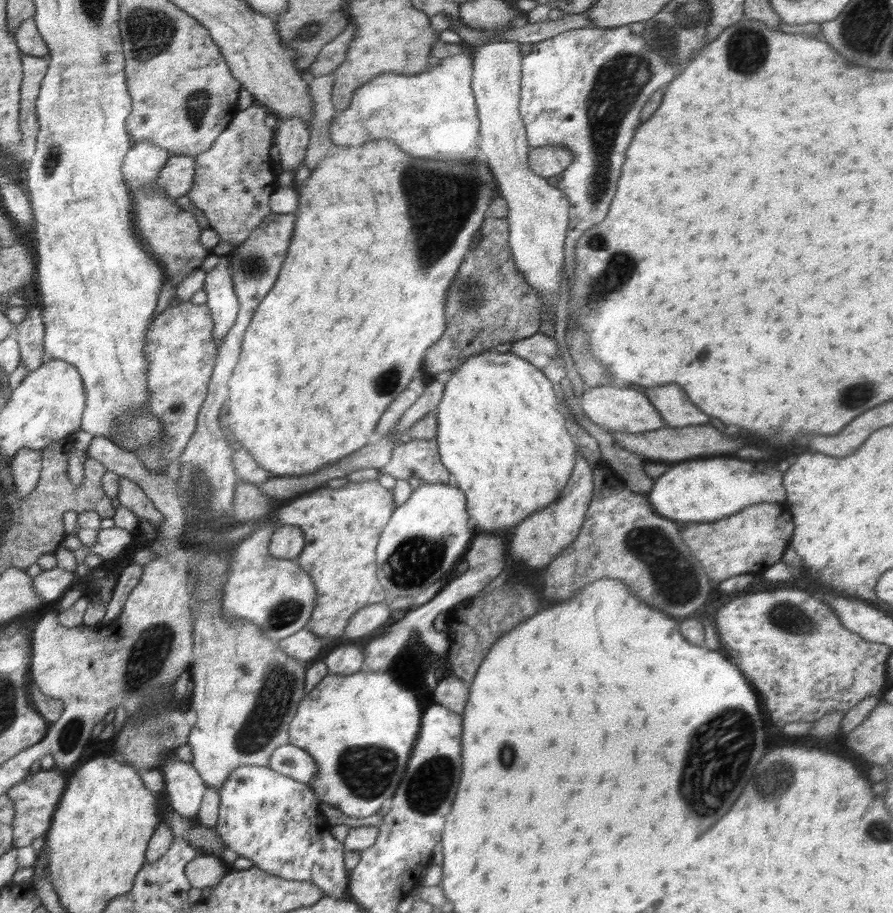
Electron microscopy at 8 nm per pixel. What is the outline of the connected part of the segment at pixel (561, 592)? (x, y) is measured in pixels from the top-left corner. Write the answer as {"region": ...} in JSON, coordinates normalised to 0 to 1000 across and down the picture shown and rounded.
{"region":[[[676,506],[662,510],[665,528],[665,543],[658,551],[658,561],[641,598],[636,598],[609,623],[609,651],[616,657],[639,656],[658,637],[673,633],[690,634],[700,637],[705,646],[726,664],[735,665],[753,677],[767,678],[788,666],[795,646],[801,645],[796,634],[789,628],[784,614],[775,608],[761,587],[756,571],[737,564],[720,541],[708,540]]]}

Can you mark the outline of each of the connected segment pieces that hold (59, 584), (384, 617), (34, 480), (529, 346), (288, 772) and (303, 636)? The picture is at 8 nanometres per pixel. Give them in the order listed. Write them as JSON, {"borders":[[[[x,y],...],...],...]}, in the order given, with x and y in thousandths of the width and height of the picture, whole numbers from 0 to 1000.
{"borders":[[[[65,620],[57,624],[49,624],[37,633],[37,643],[46,653],[48,662],[53,662],[65,656],[67,651],[76,645],[85,633],[84,629]]],[[[424,659],[409,664],[398,671],[384,692],[384,698],[394,699],[394,701],[408,699],[417,694],[421,688],[430,686],[430,682],[438,676],[439,668],[432,659]]],[[[27,490],[17,497],[11,509],[20,545],[34,543],[34,539],[44,530],[47,513],[46,494]]],[[[606,364],[574,376],[570,386],[588,392],[604,404],[610,403],[623,392],[627,392],[627,379],[623,376],[623,371]]],[[[325,813],[307,821],[300,840],[343,860],[348,859],[356,843],[349,828]]],[[[344,688],[311,702],[311,708],[318,711],[318,714],[321,714],[324,720],[337,723],[342,727],[352,724],[352,721],[361,713],[363,706],[363,701]]]]}

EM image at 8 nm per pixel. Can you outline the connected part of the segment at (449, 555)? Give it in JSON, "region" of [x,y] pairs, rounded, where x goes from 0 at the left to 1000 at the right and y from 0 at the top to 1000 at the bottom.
{"region":[[[470,530],[461,539],[460,545],[451,553],[445,554],[432,576],[426,585],[426,594],[421,600],[421,618],[426,620],[423,624],[423,635],[430,642],[430,646],[437,653],[457,653],[464,656],[476,646],[484,642],[486,637],[494,635],[497,629],[502,629],[512,619],[512,614],[518,611],[524,594],[530,585],[530,581],[524,578],[524,561],[522,561],[522,545],[513,532],[508,530]]]}

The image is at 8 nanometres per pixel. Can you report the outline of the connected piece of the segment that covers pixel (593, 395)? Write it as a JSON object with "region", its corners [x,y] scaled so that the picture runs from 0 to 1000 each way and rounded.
{"region":[[[693,421],[669,423],[655,428],[652,433],[651,446],[656,456],[666,464],[686,473],[725,473],[737,471],[745,467],[744,459],[738,455],[733,445],[726,438],[719,428],[705,426]]]}

